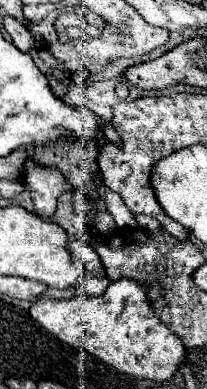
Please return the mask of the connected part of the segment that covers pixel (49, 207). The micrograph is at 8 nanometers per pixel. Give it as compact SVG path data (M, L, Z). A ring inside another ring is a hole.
M26 160L26 182L32 190L32 200L36 214L40 218L50 218L56 212L56 198L66 190L66 182L58 170L44 168Z

